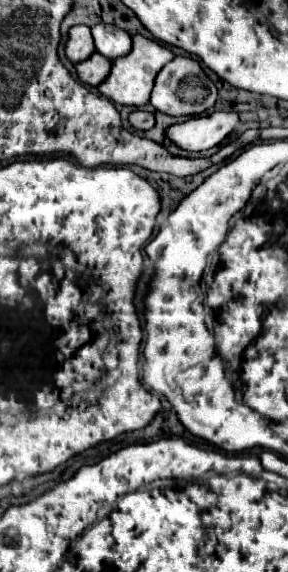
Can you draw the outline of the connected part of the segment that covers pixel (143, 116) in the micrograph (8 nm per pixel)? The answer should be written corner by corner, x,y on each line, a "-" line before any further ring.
132,110
128,116
128,122
136,130
150,130
154,126
154,114
146,110

